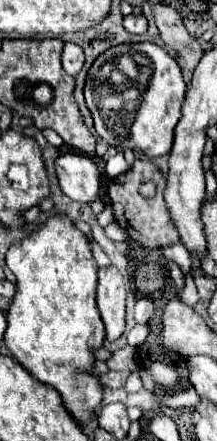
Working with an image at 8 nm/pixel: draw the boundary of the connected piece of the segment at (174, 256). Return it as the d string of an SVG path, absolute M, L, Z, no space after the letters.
M179 243L166 246L161 249L163 255L169 260L175 262L182 270L184 276L192 269L192 259L186 247Z

